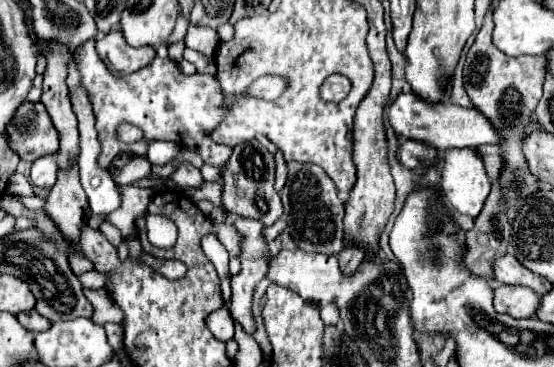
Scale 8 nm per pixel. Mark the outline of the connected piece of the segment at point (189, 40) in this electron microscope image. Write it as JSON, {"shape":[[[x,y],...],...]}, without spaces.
{"shape":[[[190,23],[184,40],[188,48],[198,50],[205,56],[213,56],[218,35],[212,28],[196,28]]]}

